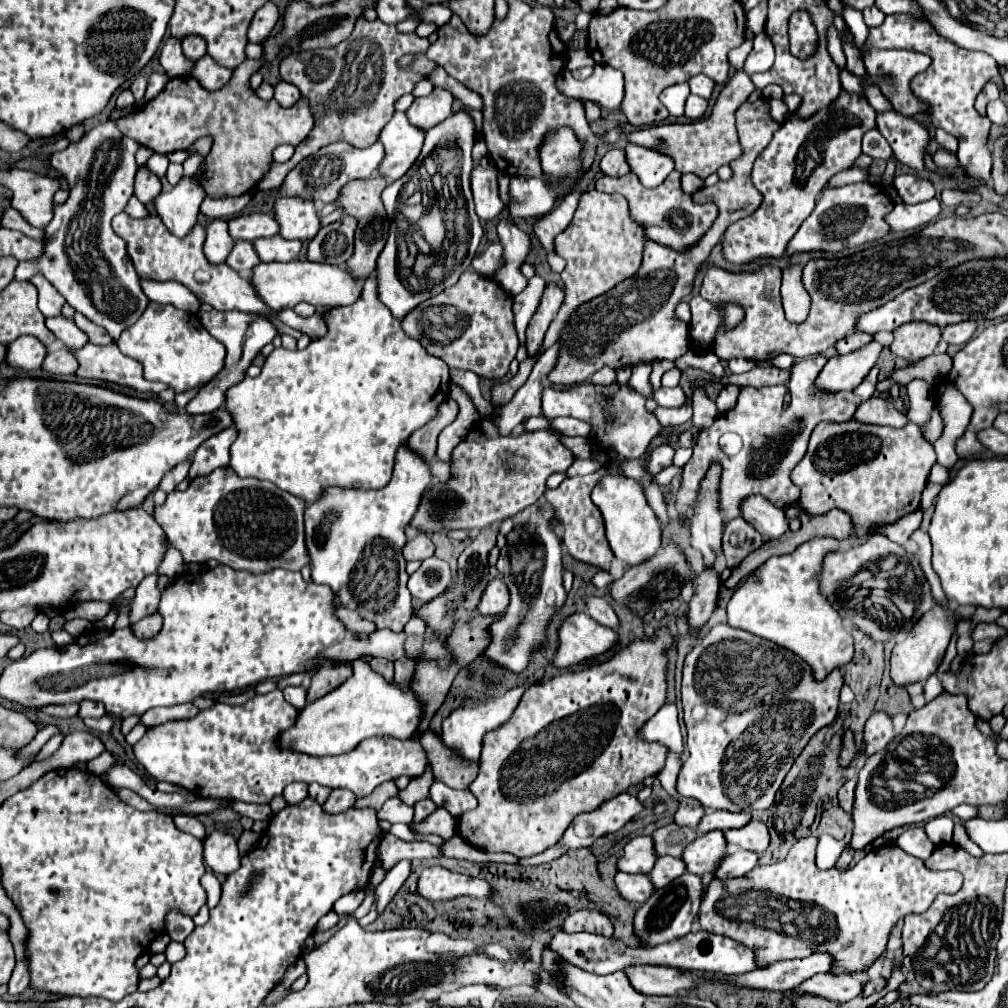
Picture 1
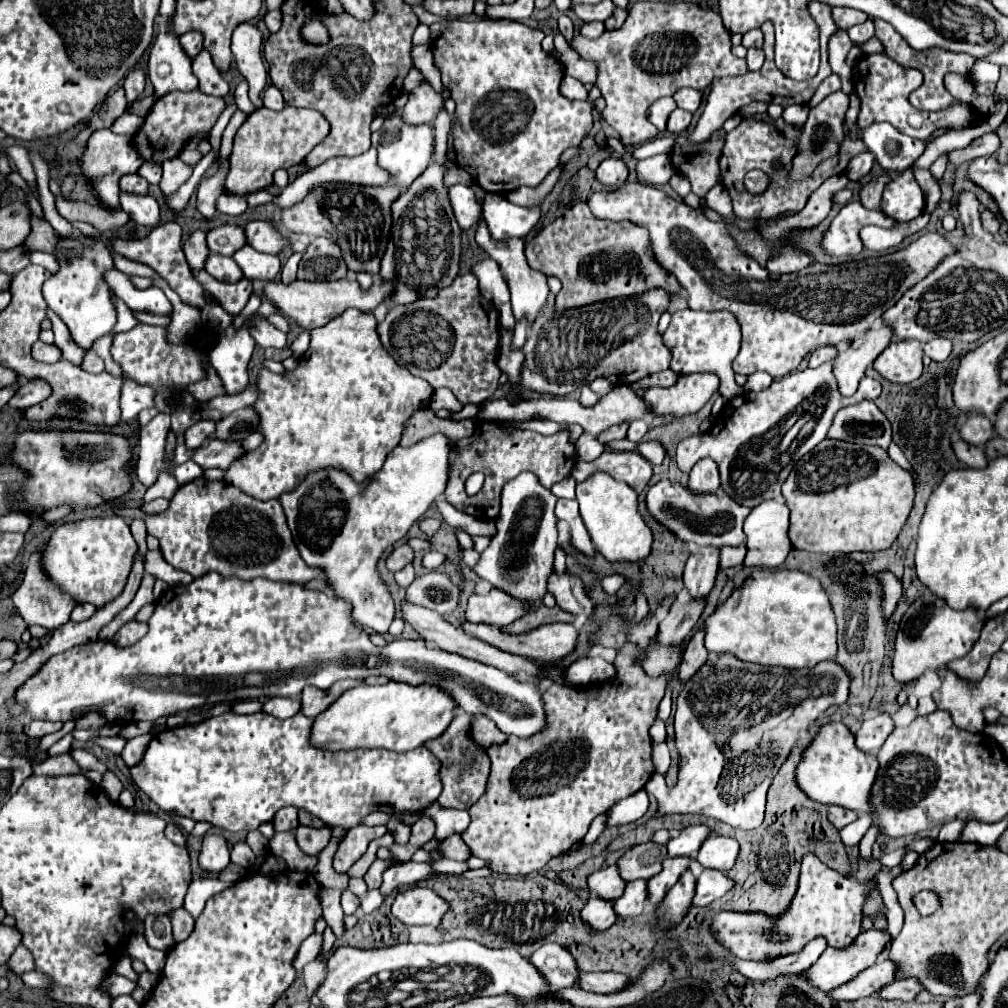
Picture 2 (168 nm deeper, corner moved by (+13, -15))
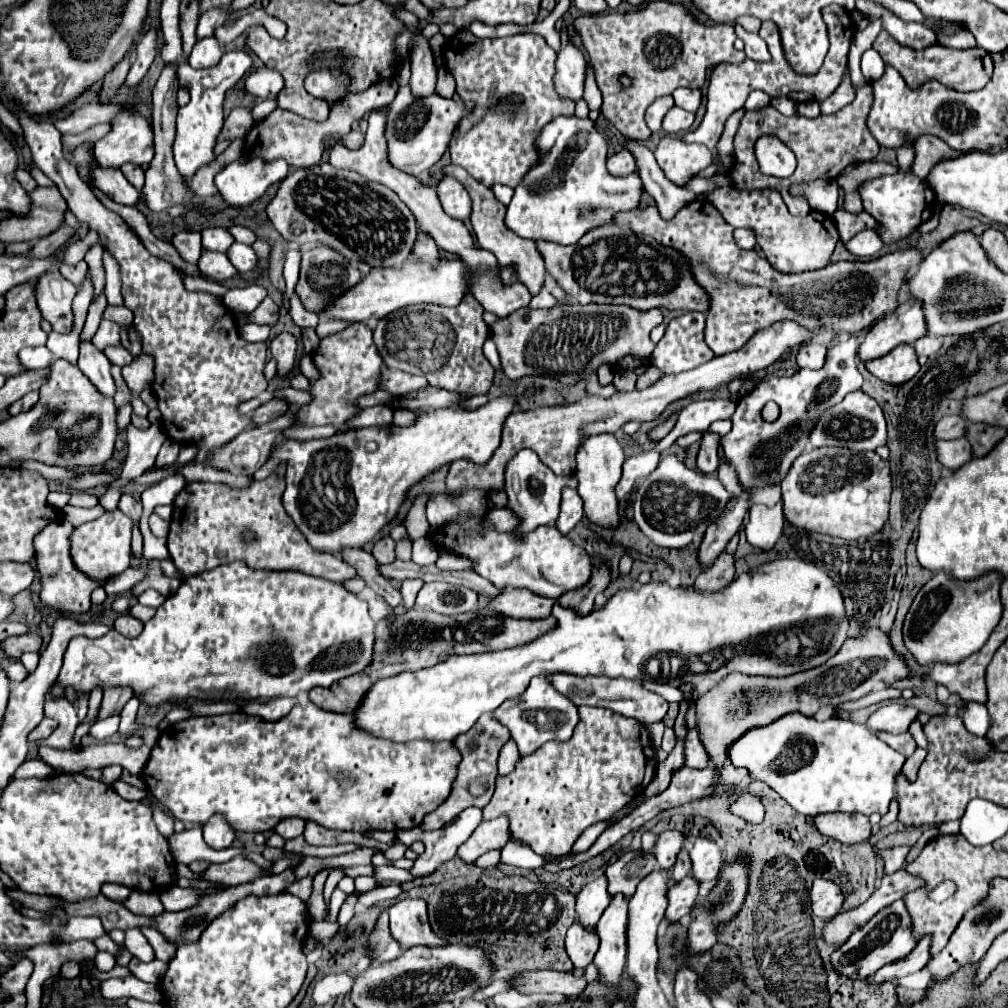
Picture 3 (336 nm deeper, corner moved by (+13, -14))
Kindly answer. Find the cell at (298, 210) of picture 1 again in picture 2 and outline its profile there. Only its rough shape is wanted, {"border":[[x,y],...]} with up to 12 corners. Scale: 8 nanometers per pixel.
{"border":[[266,221],[244,227],[246,243],[278,255],[288,245],[282,229]]}

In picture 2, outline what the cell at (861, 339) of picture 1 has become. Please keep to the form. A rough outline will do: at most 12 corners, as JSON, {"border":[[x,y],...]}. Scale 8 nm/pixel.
{"border":[[820,347],[810,355],[808,367],[834,359],[836,347]]}

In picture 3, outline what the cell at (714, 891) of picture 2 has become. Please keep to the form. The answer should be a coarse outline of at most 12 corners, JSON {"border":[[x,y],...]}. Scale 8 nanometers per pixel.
{"border":[[692,876],[668,890],[666,918],[678,922],[696,904],[700,882]]}

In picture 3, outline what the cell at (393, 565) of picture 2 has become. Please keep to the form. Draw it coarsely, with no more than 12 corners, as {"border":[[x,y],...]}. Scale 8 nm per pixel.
{"border":[[390,536],[374,546],[380,564],[396,560],[396,542]]}

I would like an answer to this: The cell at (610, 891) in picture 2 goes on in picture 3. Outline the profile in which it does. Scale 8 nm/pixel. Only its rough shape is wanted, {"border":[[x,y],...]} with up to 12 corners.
{"border":[[608,878],[586,884],[576,902],[576,918],[594,928],[608,908]]}

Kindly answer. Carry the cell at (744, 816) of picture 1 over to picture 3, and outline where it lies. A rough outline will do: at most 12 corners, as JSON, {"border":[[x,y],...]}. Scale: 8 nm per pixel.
{"border":[[678,830],[658,834],[658,868],[676,864],[686,836]]}

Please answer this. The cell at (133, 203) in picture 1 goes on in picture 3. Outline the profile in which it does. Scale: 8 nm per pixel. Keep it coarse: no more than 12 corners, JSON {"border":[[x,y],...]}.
{"border":[[86,262],[76,266],[62,264],[62,272],[70,282],[80,286],[86,268]]}

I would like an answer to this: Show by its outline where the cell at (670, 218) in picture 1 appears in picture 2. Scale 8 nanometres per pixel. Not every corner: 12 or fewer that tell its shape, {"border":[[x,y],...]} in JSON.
{"border":[[644,183],[588,199],[650,231],[688,307],[730,311],[734,371],[854,341],[956,247],[772,275],[722,221]]}

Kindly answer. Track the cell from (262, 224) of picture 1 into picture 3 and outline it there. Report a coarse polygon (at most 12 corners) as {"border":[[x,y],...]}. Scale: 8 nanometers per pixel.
{"border":[[228,228],[202,230],[206,250],[226,252],[234,238]]}

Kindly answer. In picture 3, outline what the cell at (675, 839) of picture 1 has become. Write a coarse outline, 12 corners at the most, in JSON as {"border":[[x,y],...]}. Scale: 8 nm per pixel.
{"border":[[628,850],[606,868],[610,894],[634,894],[656,868],[652,852]]}

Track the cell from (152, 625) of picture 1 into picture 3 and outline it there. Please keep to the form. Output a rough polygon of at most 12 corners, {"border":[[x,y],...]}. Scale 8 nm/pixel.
{"border":[[130,614],[118,616],[114,622],[122,636],[140,636],[142,624]]}

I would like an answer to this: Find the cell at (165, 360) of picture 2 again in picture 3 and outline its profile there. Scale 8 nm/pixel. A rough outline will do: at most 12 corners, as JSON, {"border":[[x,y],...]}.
{"border":[[102,320],[92,342],[100,350],[118,346],[118,324]]}

